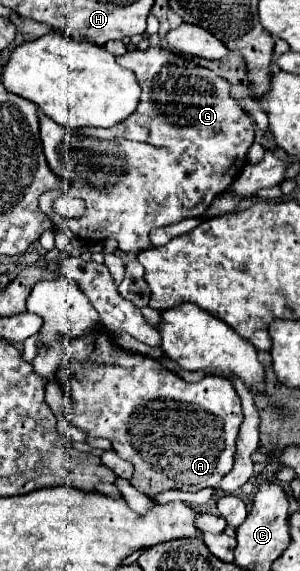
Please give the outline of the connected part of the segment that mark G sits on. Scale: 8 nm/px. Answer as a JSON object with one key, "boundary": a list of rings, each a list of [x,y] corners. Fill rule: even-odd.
{"boundary":[[[150,47],[146,51],[128,51],[120,57],[116,57],[116,63],[128,71],[132,71],[142,87],[142,97],[138,103],[138,109],[134,111],[136,123],[142,123],[142,135],[170,135],[168,143],[166,139],[158,139],[158,143],[136,141],[128,139],[128,121],[114,125],[112,129],[94,129],[94,127],[82,127],[82,129],[66,129],[58,123],[52,123],[40,109],[40,138],[44,145],[44,155],[48,159],[50,169],[60,175],[68,185],[70,193],[74,197],[80,197],[84,201],[84,215],[80,219],[62,219],[52,209],[52,197],[42,195],[40,197],[40,209],[52,219],[54,225],[70,229],[74,235],[86,239],[86,241],[104,241],[104,239],[116,239],[118,249],[124,253],[140,253],[148,249],[150,243],[150,231],[156,227],[166,227],[190,217],[200,217],[208,209],[208,205],[222,195],[236,175],[242,171],[248,147],[254,141],[254,127],[248,113],[240,107],[236,99],[230,97],[230,83],[216,75],[214,71],[200,67],[182,55],[176,55],[162,47]],[[94,165],[116,165],[114,171],[94,169]]]}

